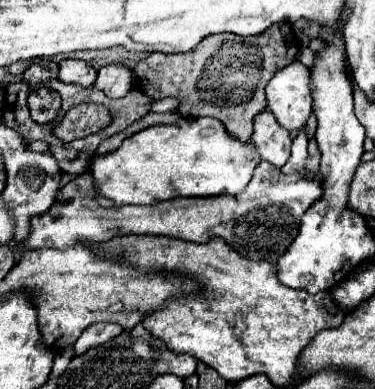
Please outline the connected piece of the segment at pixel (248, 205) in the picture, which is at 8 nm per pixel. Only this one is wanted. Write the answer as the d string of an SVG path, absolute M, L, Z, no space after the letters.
M260 163L248 187L240 195L216 195L212 197L175 198L156 205L124 205L124 207L100 207L96 201L94 177L90 171L74 177L64 185L48 213L32 221L32 235L24 241L26 249L56 247L66 249L70 245L92 241L104 243L114 235L150 233L166 235L192 243L206 243L210 237L222 237L232 249L250 261L272 261L290 247L298 235L300 219L308 207L322 199L322 179L304 179L304 175L284 175L270 163Z

